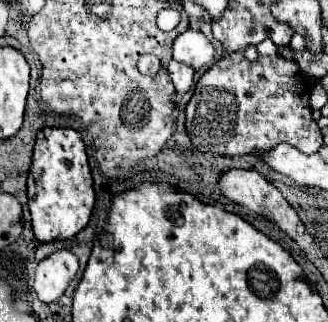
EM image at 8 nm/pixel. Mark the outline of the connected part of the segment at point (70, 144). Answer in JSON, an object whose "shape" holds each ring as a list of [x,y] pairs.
{"shape":[[[45,127],[37,133],[33,165],[27,177],[27,195],[33,233],[41,243],[73,239],[81,229],[87,227],[95,205],[95,189],[85,145],[75,129]]]}

